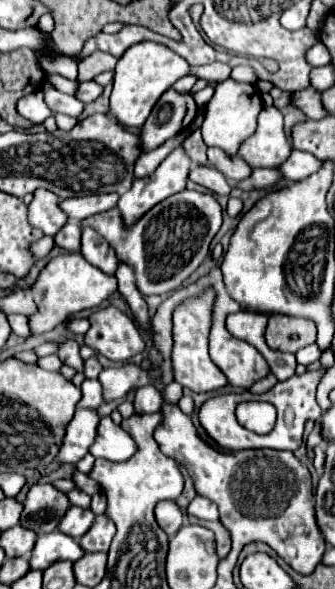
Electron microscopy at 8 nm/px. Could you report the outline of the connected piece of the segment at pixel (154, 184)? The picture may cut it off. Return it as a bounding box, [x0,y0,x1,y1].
[117,146,191,226]

